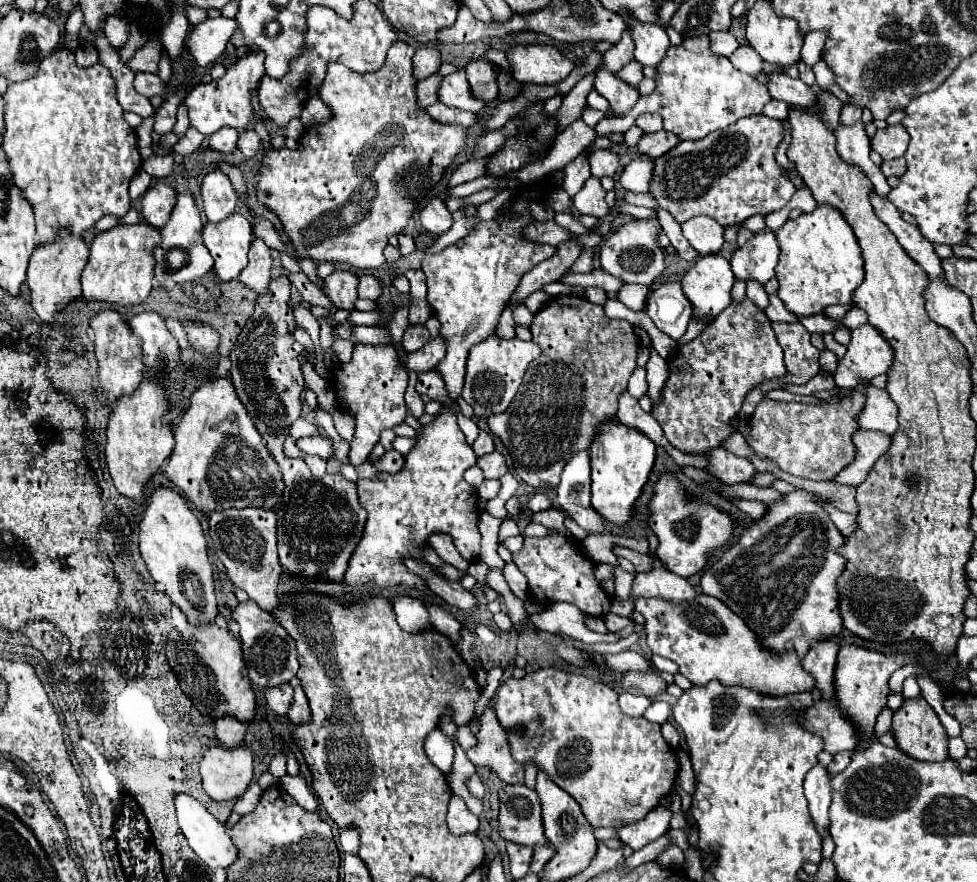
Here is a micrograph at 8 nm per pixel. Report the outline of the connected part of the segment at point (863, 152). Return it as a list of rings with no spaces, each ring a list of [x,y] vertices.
[[[839,121],[837,129],[835,129],[835,139],[837,139],[839,155],[847,163],[859,165],[879,195],[887,195],[891,191],[891,187],[887,185],[887,179],[881,173],[881,169],[869,159],[871,147],[869,147],[869,137],[865,133],[865,125],[861,121],[857,121],[857,123],[845,127],[845,123]]]

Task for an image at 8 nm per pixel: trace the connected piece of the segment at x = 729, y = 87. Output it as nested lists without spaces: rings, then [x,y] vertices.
[[[693,37],[683,39],[681,45],[671,45],[665,59],[655,67],[655,91],[647,97],[641,97],[637,105],[631,109],[631,115],[621,119],[601,119],[595,125],[597,137],[605,137],[609,133],[625,133],[633,127],[633,121],[641,113],[661,113],[663,117],[663,129],[675,133],[681,141],[683,139],[703,139],[705,135],[725,129],[731,123],[761,115],[763,107],[773,99],[763,83],[757,79],[737,71],[727,57],[713,55],[709,49],[709,37]]]

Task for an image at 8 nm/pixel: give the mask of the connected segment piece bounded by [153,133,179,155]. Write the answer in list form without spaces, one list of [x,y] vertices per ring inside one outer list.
[[[167,133],[165,137],[161,137],[161,139],[159,139],[159,143],[163,145],[163,149],[159,149],[157,145],[153,145],[155,155],[167,155],[167,153],[169,153],[169,147],[173,147],[177,141],[179,141],[179,137],[177,137],[175,133]]]

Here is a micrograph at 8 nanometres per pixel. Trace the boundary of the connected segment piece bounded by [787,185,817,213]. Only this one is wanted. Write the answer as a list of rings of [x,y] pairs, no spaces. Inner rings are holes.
[[[807,185],[799,187],[799,189],[797,189],[797,193],[793,195],[791,203],[787,205],[787,209],[789,209],[789,211],[791,211],[791,209],[801,209],[801,211],[805,211],[805,213],[813,211],[815,207],[817,207],[817,203],[815,203],[815,199],[813,199],[811,191],[807,189]]]

